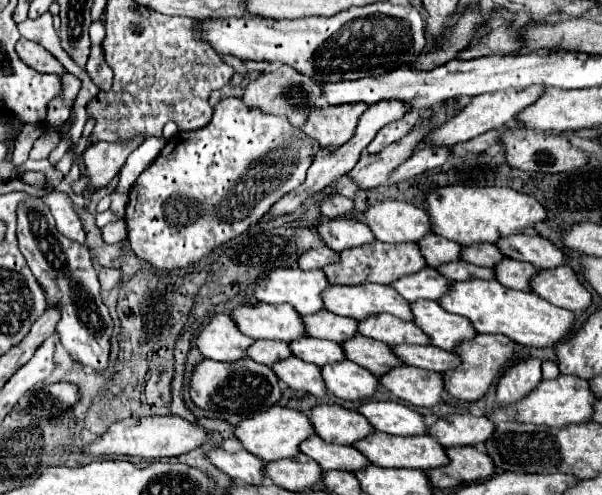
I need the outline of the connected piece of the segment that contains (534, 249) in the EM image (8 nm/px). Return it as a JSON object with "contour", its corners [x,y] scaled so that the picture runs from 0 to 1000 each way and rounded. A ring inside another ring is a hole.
{"contour":[[[855,473],[842,481],[829,481],[826,489],[829,505],[852,525],[882,529],[889,541],[925,541],[942,533],[945,517],[925,501],[915,485],[902,477],[882,477],[882,473]]]}

